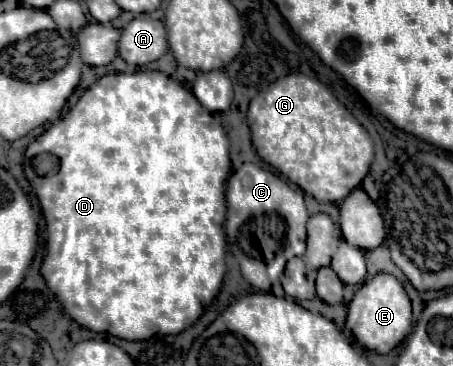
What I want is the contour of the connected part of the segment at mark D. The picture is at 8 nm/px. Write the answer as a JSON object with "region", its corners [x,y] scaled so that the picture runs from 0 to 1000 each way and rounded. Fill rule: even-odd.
{"region":[[[300,194],[300,199],[238,199],[221,210],[208,232],[190,243],[190,254],[172,270],[172,281],[150,303],[146,320],[137,320],[128,336],[119,336],[110,352],[102,352],[75,396],[106,402],[106,418],[132,423],[132,467],[119,484],[93,484],[75,489],[75,522],[88,544],[93,582],[102,598],[102,637],[106,637],[106,669],[102,669],[102,702],[93,719],[93,757],[106,779],[106,790],[132,817],[146,855],[181,893],[216,910],[243,910],[252,921],[278,926],[278,932],[318,932],[336,915],[389,915],[419,888],[433,883],[433,872],[446,861],[446,850],[472,822],[486,779],[492,776],[499,724],[494,724],[494,593],[499,593],[499,544],[494,544],[494,500],[503,492],[512,451],[503,429],[503,374],[490,352],[490,342],[477,331],[477,320],[459,314],[437,270],[389,227],[380,210],[353,199],[353,194]]]}

